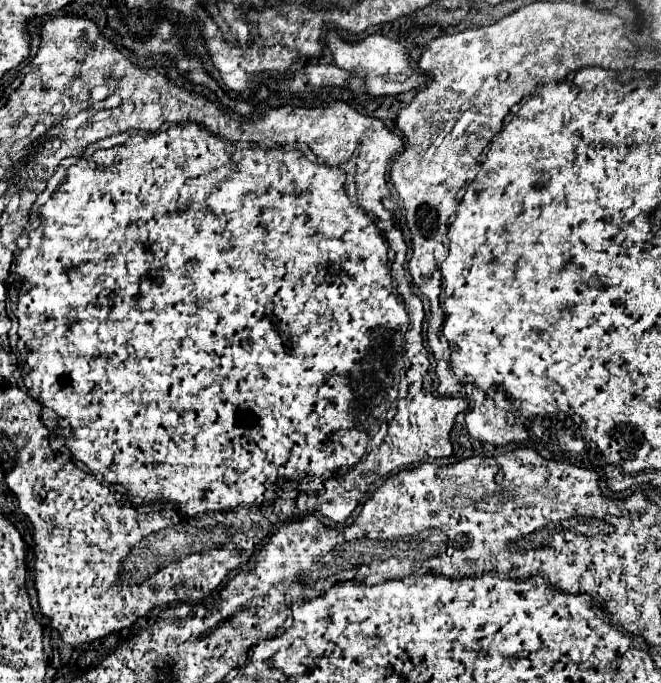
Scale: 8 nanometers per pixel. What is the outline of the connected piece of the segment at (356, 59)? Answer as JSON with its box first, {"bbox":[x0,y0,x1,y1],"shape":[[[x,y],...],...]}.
{"bbox":[326,30,424,96],"shape":[[[330,30],[326,34],[326,46],[332,52],[334,64],[342,70],[348,70],[350,74],[362,78],[366,84],[366,92],[372,96],[386,96],[386,94],[402,94],[408,92],[412,88],[418,88],[424,84],[424,74],[416,74],[410,68],[408,62],[408,52],[404,50],[404,46],[400,46],[398,42],[382,36],[382,34],[370,34],[362,40],[356,42],[346,42],[342,40],[334,30]]]}

